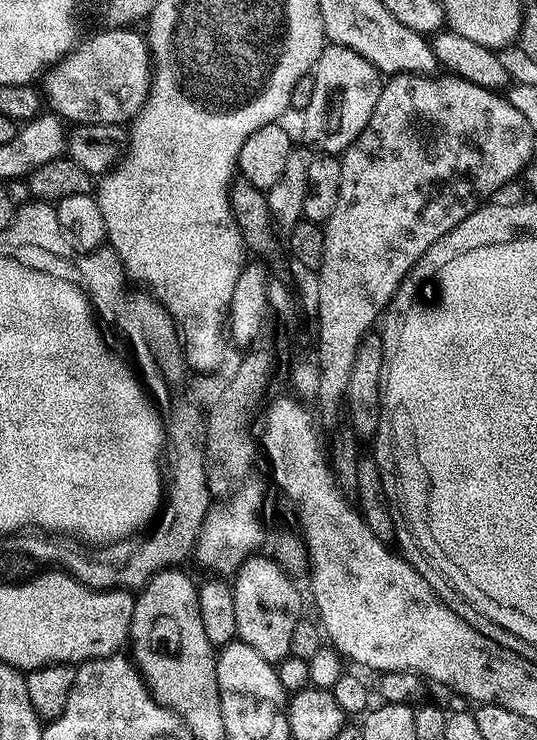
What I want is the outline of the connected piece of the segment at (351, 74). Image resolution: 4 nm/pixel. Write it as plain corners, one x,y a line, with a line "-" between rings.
329,43
314,69
314,94
310,106
302,109
304,136
313,149
324,154
340,154
362,134
378,102
385,81
382,73
354,49
340,43

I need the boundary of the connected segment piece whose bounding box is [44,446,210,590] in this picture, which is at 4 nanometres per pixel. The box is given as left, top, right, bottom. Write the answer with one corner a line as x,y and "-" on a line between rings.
192,446
180,450
180,454
184,454
181,460
171,465
172,476
170,472
170,485
167,487
166,503
162,508
162,520
164,516
165,522
168,523
165,528
160,528
157,532
149,531
140,538
145,540
137,539
135,542
121,542
103,547
99,551
100,557
87,556
84,552
72,552
71,543
60,538
48,538
45,539
48,541
44,544
44,556
52,563
49,565
63,566
75,580
82,582
85,588
97,590
139,590
157,572
183,565
183,560
193,555
196,538
200,533
200,524
208,512
210,491
208,465
204,454
198,454
196,448

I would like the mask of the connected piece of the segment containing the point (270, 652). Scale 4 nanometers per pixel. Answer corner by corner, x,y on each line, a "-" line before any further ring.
253,554
245,560
244,565
240,567
240,571
235,573
234,581
231,585
232,597
234,598
234,619
238,622
238,630
236,631
236,640
239,643
250,646
250,650
254,650
261,658
266,658
266,662
277,665
283,662
287,656
292,655
290,650
290,641
294,634
294,626
298,626
298,622
302,619
300,612
304,608
304,604
300,601
300,592
295,588
293,579
288,576
283,568
276,565
276,561
271,555

